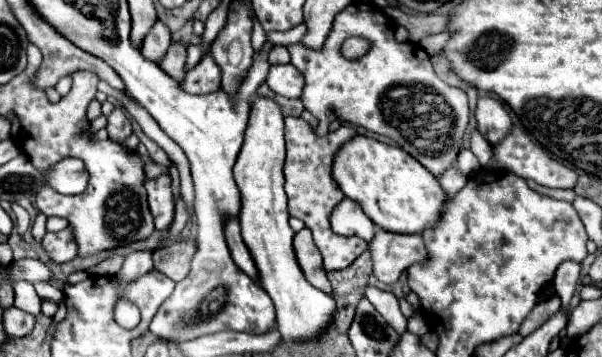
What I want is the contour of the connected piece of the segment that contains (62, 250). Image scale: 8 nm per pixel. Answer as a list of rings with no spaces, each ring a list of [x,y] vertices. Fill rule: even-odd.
[[[71,226],[61,232],[47,232],[43,238],[43,246],[55,262],[67,262],[77,256],[77,242]]]

